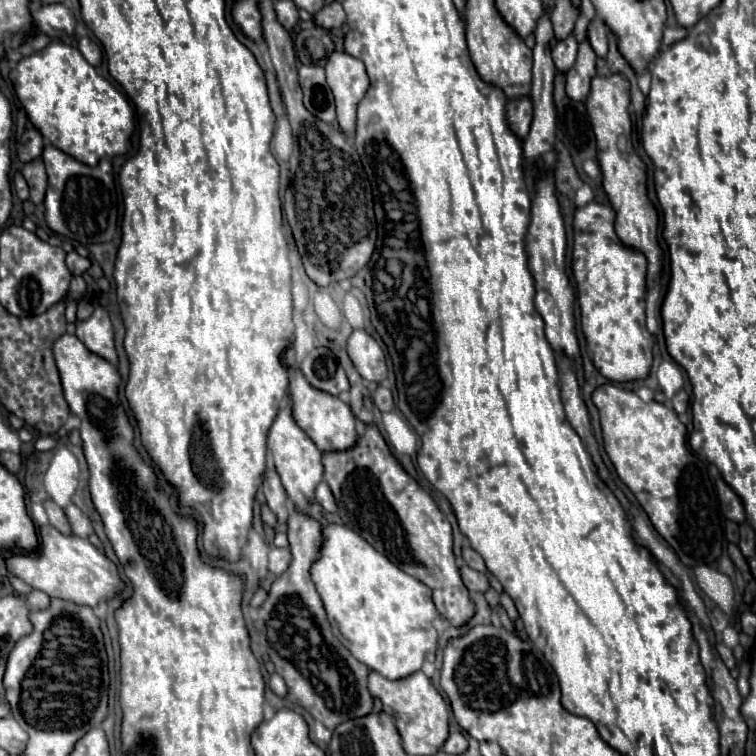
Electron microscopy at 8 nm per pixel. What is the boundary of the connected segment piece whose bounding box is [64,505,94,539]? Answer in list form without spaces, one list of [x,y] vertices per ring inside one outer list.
[[[68,505],[64,511],[66,511],[66,517],[68,517],[68,521],[70,521],[72,533],[74,533],[76,537],[88,539],[88,537],[94,533],[90,519],[88,519],[76,505]]]

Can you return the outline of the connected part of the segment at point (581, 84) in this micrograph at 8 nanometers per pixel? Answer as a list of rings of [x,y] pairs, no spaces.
[[[584,39],[578,47],[578,57],[572,69],[566,73],[566,93],[574,101],[584,101],[590,91],[592,77],[598,75],[596,71],[596,53],[590,47],[590,41]]]

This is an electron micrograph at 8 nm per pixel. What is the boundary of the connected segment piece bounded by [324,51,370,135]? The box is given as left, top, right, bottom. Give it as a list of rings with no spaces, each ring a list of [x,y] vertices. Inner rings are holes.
[[[332,51],[324,69],[326,83],[336,99],[338,123],[346,135],[352,135],[356,123],[356,107],[370,85],[364,63],[346,51]]]

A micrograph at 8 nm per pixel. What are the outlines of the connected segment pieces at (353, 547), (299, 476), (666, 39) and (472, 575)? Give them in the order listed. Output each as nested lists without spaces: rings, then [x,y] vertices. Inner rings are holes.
[[[326,525],[324,527],[326,543],[320,551],[320,559],[312,565],[312,581],[324,601],[328,619],[334,621],[334,633],[342,645],[368,669],[378,671],[386,679],[404,679],[422,669],[424,661],[434,661],[438,631],[434,619],[438,617],[436,605],[432,601],[432,591],[406,575],[402,569],[392,565],[382,553],[368,545],[360,535],[344,525]]]
[[[284,405],[272,427],[270,427],[270,453],[276,465],[276,471],[282,479],[282,485],[288,493],[288,499],[296,505],[296,509],[304,511],[306,505],[314,499],[314,489],[322,481],[322,453],[314,445],[314,441],[296,425],[292,419],[292,407]]]
[[[666,27],[663,32],[662,44],[672,45],[676,41],[682,39],[687,34],[687,30],[684,28],[672,28]]]
[[[464,565],[460,571],[462,571],[462,579],[464,579],[470,593],[474,593],[474,591],[486,593],[490,589],[490,581],[488,581],[488,577],[484,573],[478,573],[478,571],[470,569],[468,565]]]

